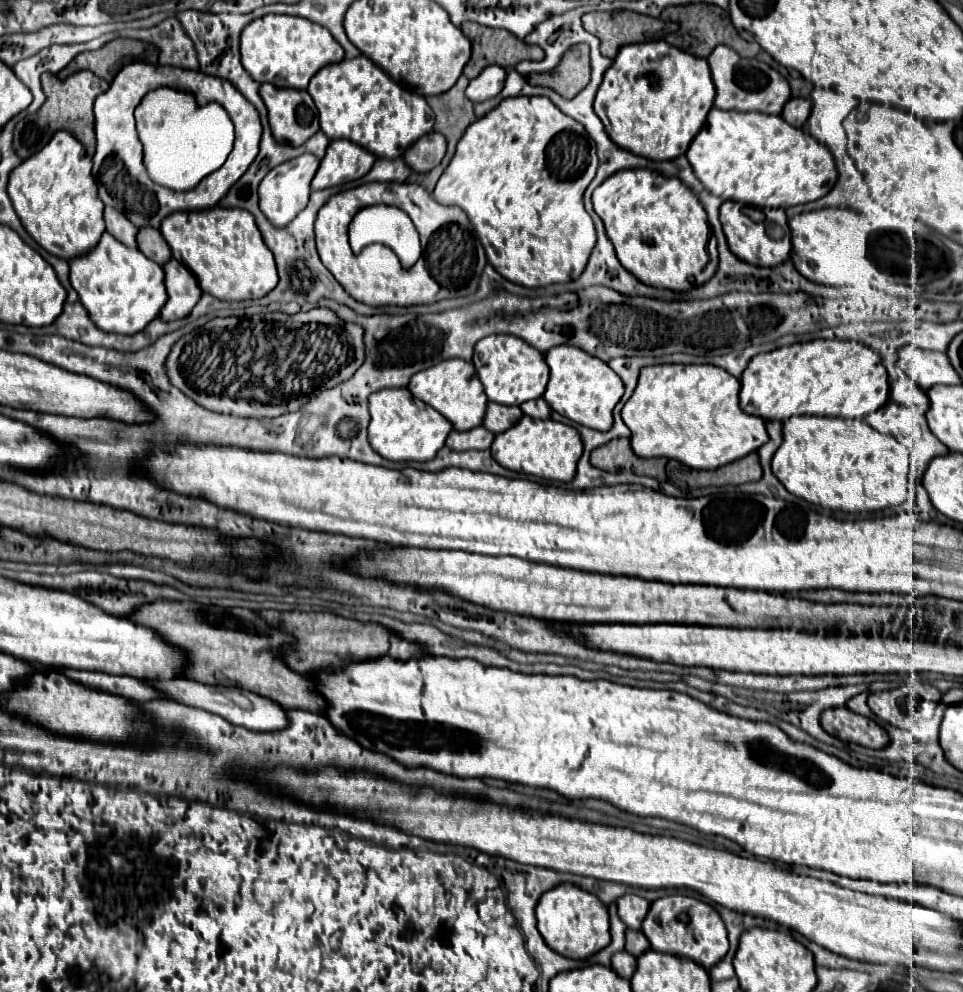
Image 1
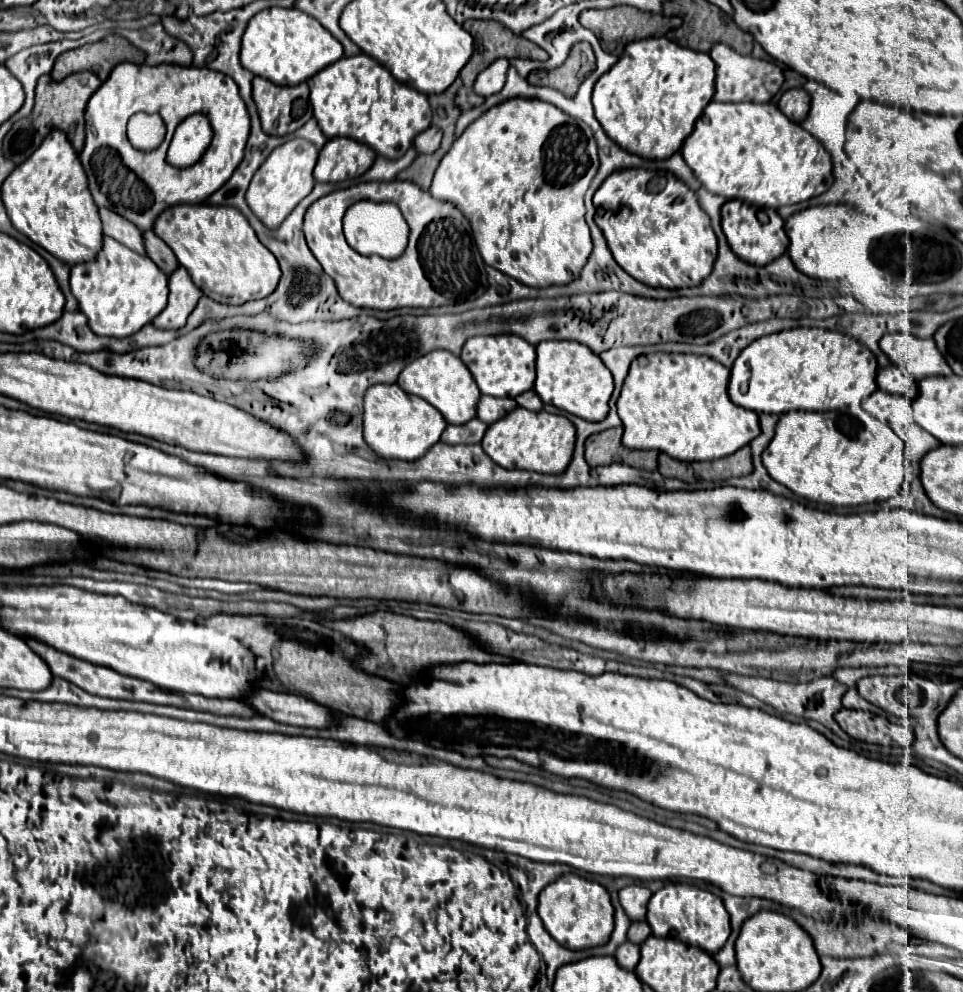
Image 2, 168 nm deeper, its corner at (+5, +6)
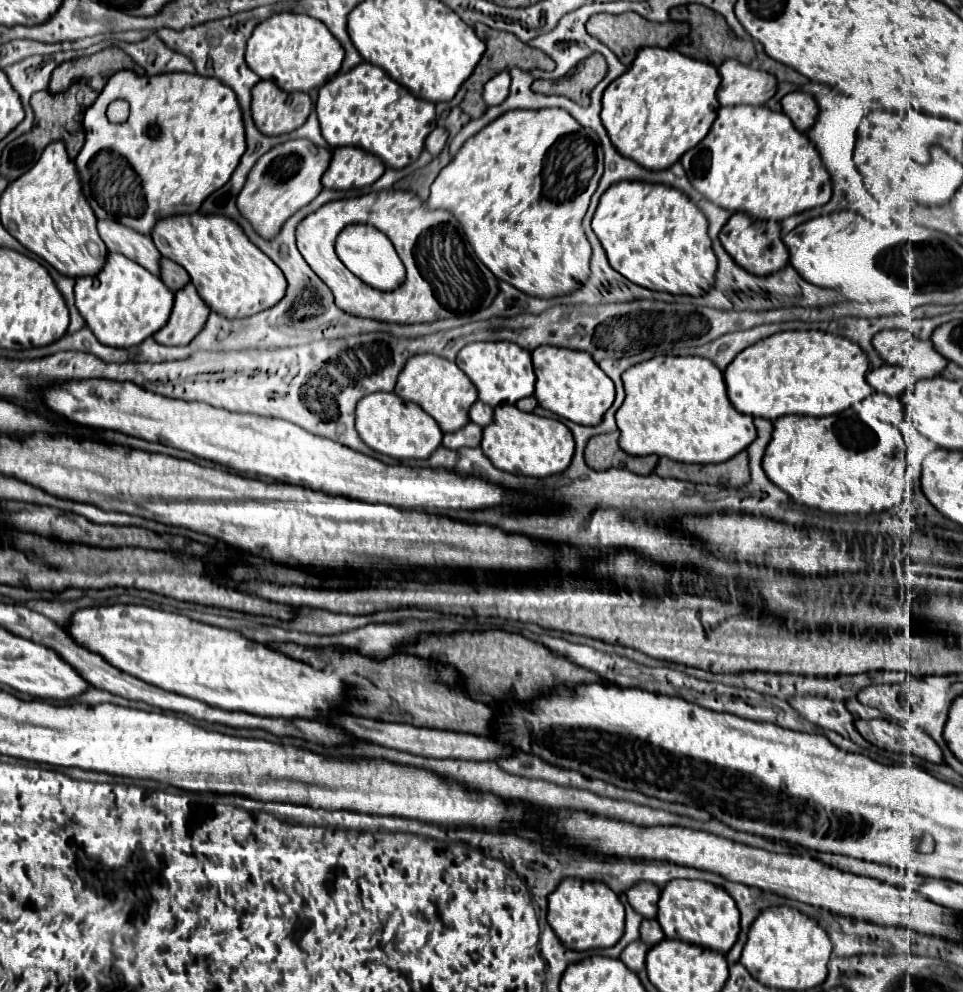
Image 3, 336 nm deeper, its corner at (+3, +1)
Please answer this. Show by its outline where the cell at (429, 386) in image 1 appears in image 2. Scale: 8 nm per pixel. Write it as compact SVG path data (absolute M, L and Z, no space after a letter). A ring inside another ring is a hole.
M430 351L404 367L398 377L398 385L408 391L410 395L418 395L434 405L452 425L464 425L466 421L476 417L476 403L480 399L480 389L472 379L472 373L462 363L460 357L452 355L450 351Z

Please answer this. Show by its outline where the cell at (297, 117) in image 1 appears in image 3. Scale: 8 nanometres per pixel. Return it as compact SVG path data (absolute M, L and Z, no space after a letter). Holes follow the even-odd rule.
M260 80L252 88L252 116L266 136L280 136L300 128L312 112L306 92L284 92L270 80Z

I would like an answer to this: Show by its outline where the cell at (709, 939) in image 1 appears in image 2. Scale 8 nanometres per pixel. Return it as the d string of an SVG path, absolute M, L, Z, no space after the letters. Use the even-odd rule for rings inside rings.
M670 883L660 891L656 891L648 903L646 921L652 927L652 935L672 937L686 945L696 945L708 951L710 955L718 953L724 947L726 939L730 937L730 915L722 899L690 883ZM664 923L668 929L664 929Z

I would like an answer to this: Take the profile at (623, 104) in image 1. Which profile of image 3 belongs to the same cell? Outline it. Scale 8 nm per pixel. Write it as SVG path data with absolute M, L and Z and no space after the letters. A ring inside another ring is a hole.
M642 48L630 68L604 90L600 114L602 124L620 154L632 158L640 166L646 166L648 170L664 170L678 162L686 150L694 148L708 134L720 108L716 100L718 86L720 74L710 62L688 58L672 48Z

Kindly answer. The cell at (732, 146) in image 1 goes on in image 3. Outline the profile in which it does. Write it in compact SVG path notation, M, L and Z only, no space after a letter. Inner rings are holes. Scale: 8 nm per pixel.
M728 106L728 108L720 108L720 110L718 110L718 116L716 116L716 120L714 120L714 124L712 124L712 128L710 128L710 132L706 134L706 138L704 138L698 146L694 146L692 150L688 150L688 152L682 156L680 162L682 162L682 166L684 166L684 170L686 170L686 176L688 176L690 184L692 184L706 200L716 202L716 206L724 206L724 208L730 210L730 212L746 212L746 214L750 214L752 218L760 218L760 220L778 220L778 222L780 222L780 220L784 220L784 218L788 218L788 216L792 216L792 214L800 214L800 212L804 212L804 210L822 206L822 204L826 204L826 202L830 200L830 196L832 196L830 174L828 174L828 170L824 168L822 158L820 158L816 146L808 140L806 134L798 132L798 130L792 126L792 122L786 118L784 112L772 112L772 110L766 108L766 106Z

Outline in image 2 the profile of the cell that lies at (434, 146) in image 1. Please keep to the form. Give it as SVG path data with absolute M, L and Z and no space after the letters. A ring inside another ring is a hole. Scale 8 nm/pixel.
M428 127L426 131L418 133L414 139L414 147L418 153L434 153L442 141L442 131L438 127Z

